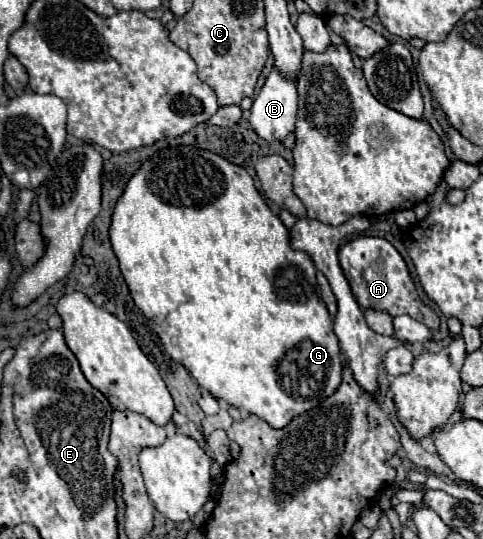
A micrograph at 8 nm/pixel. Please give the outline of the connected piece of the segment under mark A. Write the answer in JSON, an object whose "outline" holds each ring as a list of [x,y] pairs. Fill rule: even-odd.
{"outline":[[[360,236],[340,248],[338,260],[362,310],[384,310],[392,318],[408,314],[414,320],[426,324],[430,330],[440,328],[442,316],[430,304],[424,304],[420,300],[404,258],[388,240],[374,236]]]}

